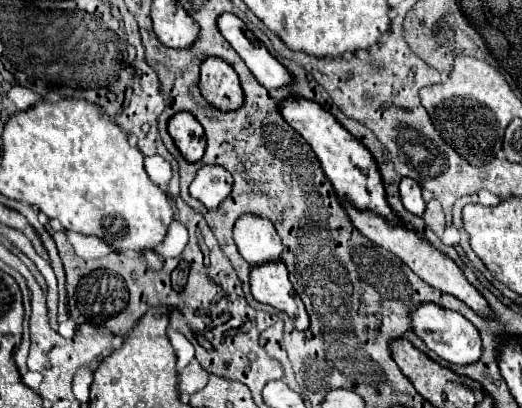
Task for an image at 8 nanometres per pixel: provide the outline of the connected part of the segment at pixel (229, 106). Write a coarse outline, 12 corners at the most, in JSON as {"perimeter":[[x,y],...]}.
{"perimeter":[[206,58],[200,92],[222,112],[238,110],[244,92],[236,70]]}

